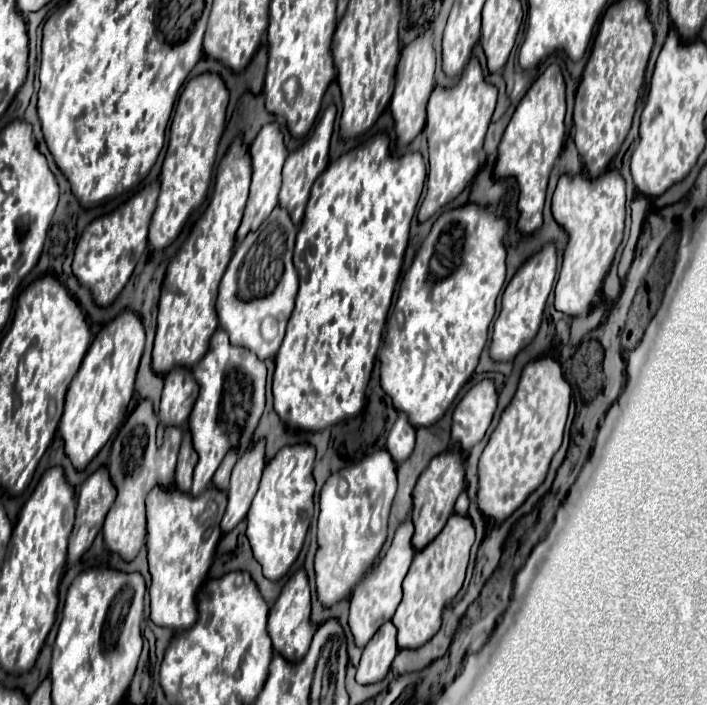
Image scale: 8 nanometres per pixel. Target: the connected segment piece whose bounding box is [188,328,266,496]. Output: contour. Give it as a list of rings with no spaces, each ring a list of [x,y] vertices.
[[[218,328],[210,338],[208,352],[192,368],[192,372],[196,382],[200,384],[200,396],[188,420],[194,450],[198,452],[198,464],[194,468],[190,494],[198,496],[206,490],[206,486],[210,486],[216,468],[220,466],[224,454],[230,450],[230,442],[232,446],[238,446],[240,454],[252,444],[252,434],[264,410],[266,366],[250,350],[232,346],[228,342],[228,334]]]

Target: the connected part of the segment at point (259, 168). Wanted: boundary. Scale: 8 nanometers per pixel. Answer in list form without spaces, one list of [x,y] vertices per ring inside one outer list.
[[[270,122],[270,124],[262,126],[256,140],[250,144],[252,184],[250,184],[250,196],[248,196],[248,202],[246,202],[244,218],[242,218],[242,224],[238,228],[236,240],[244,238],[244,234],[248,234],[250,230],[256,230],[256,226],[260,226],[264,222],[264,218],[268,218],[272,208],[278,204],[278,190],[280,190],[280,180],[282,180],[280,172],[282,172],[282,164],[284,164],[286,154],[288,154],[288,150],[284,146],[284,138],[282,138],[282,132],[280,132],[278,124]]]

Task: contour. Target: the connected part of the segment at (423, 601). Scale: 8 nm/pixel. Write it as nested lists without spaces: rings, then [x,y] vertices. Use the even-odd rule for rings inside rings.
[[[452,514],[442,532],[426,548],[416,550],[412,566],[402,582],[404,598],[396,614],[392,616],[392,622],[398,628],[400,648],[418,648],[438,632],[444,606],[458,594],[458,590],[464,584],[472,544],[474,544],[472,520],[462,514]]]

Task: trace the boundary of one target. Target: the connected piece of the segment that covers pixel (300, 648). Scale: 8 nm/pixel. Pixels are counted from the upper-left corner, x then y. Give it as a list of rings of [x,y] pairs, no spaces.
[[[300,568],[288,578],[278,600],[270,608],[270,616],[268,616],[268,634],[272,638],[272,646],[276,652],[280,652],[290,662],[298,662],[308,652],[312,634],[316,630],[316,626],[310,622],[310,612],[312,612],[312,602],[310,602],[308,576],[304,568]]]

